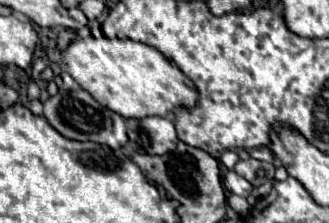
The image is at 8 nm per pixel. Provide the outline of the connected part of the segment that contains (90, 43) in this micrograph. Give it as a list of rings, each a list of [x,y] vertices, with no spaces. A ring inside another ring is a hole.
[[[88,26],[76,33],[77,39],[63,51],[65,61],[61,65],[103,107],[125,119],[141,119],[149,115],[167,117],[177,107],[191,109],[197,105],[199,95],[193,81],[157,49],[131,39],[95,39]]]

